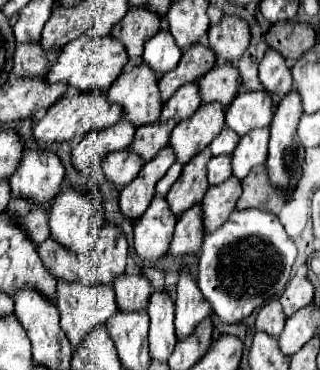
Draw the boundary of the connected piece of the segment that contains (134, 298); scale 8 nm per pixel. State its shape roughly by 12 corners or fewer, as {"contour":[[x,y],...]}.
{"contour":[[146,275],[114,279],[122,311],[146,309],[154,289]]}

